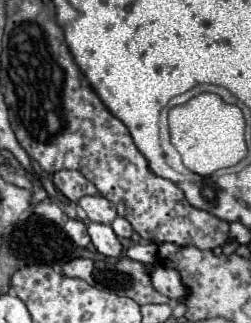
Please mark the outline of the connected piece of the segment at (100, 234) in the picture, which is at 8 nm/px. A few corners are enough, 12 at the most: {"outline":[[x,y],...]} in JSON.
{"outline":[[88,224],[94,248],[110,258],[122,256],[120,240],[110,226]]}

